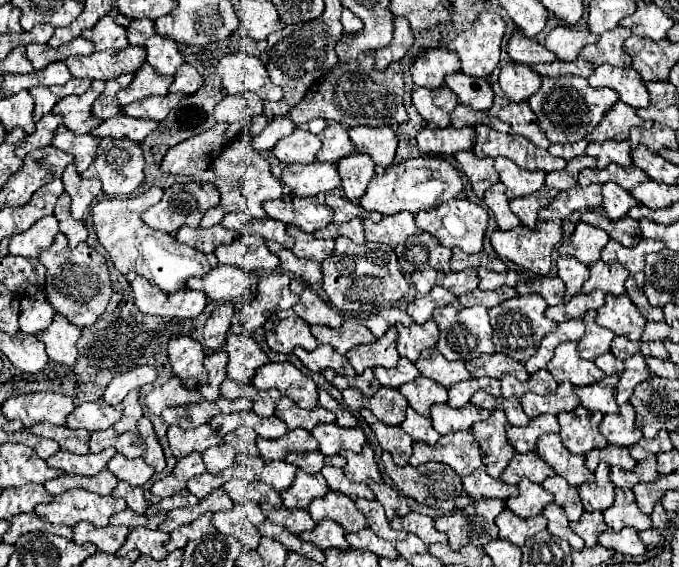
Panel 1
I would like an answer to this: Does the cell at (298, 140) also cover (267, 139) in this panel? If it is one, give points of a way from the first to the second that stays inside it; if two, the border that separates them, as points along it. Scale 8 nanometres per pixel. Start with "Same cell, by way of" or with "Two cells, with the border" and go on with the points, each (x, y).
Two cells, with the border (271, 149), (278, 140), (290, 136), (297, 127)

